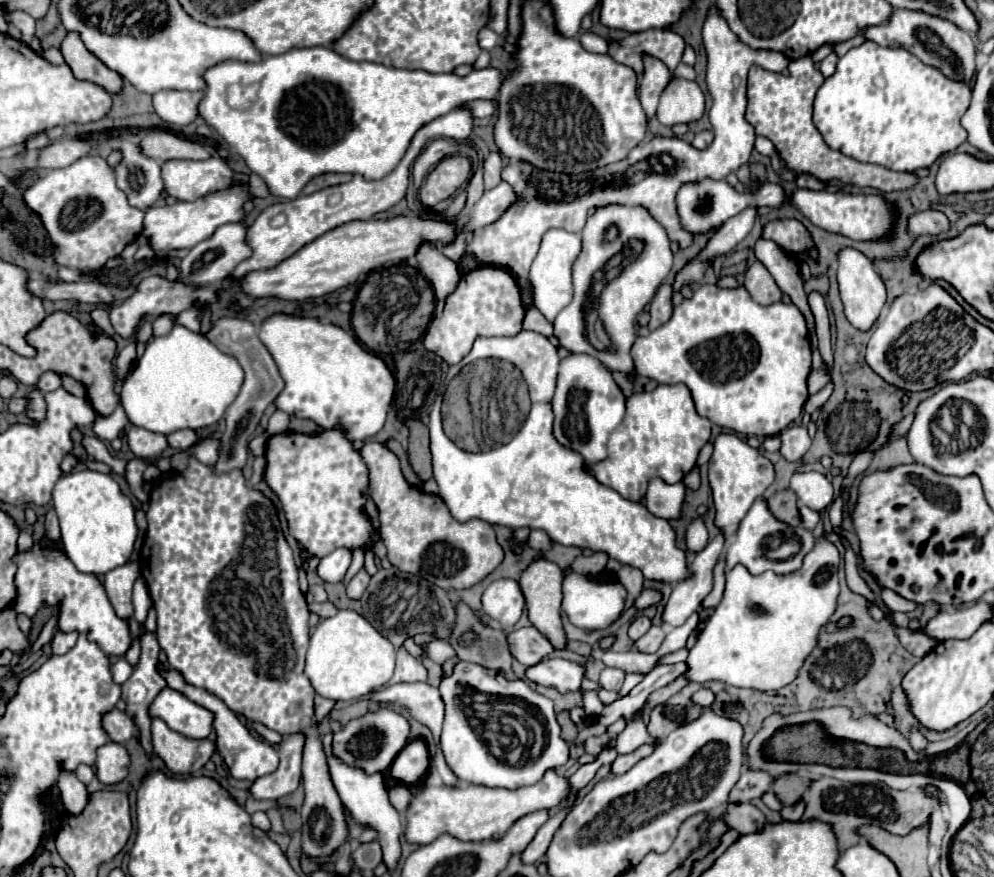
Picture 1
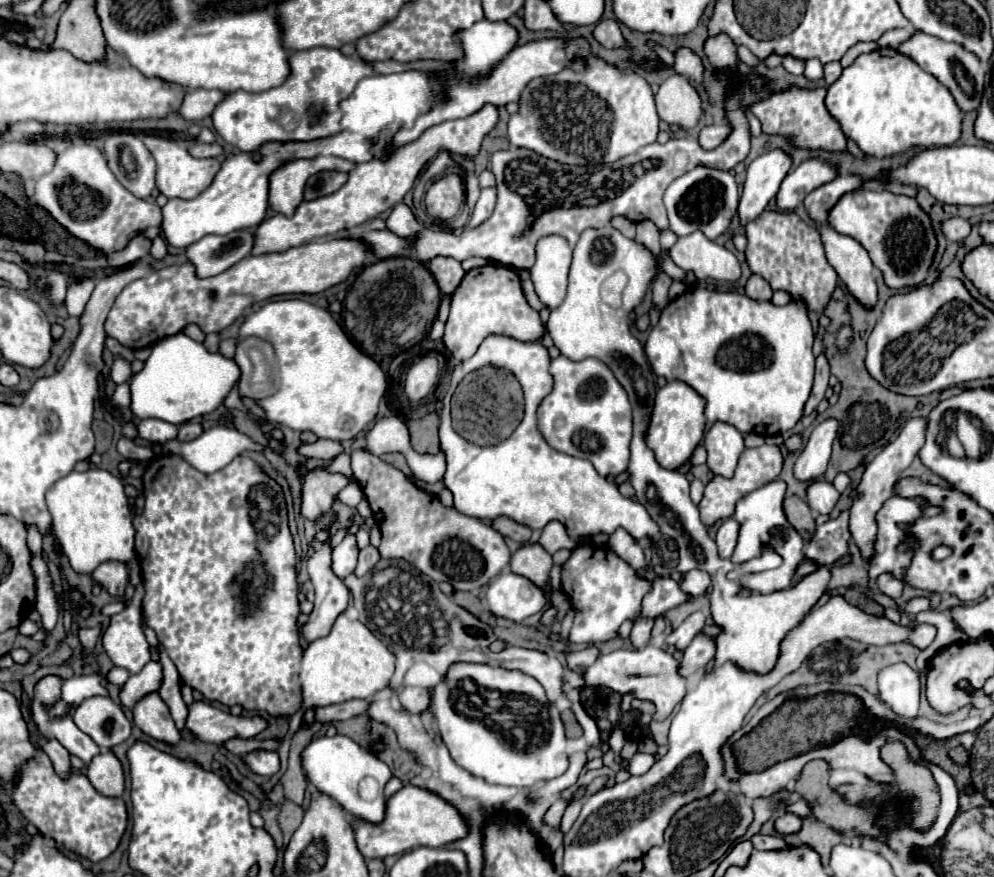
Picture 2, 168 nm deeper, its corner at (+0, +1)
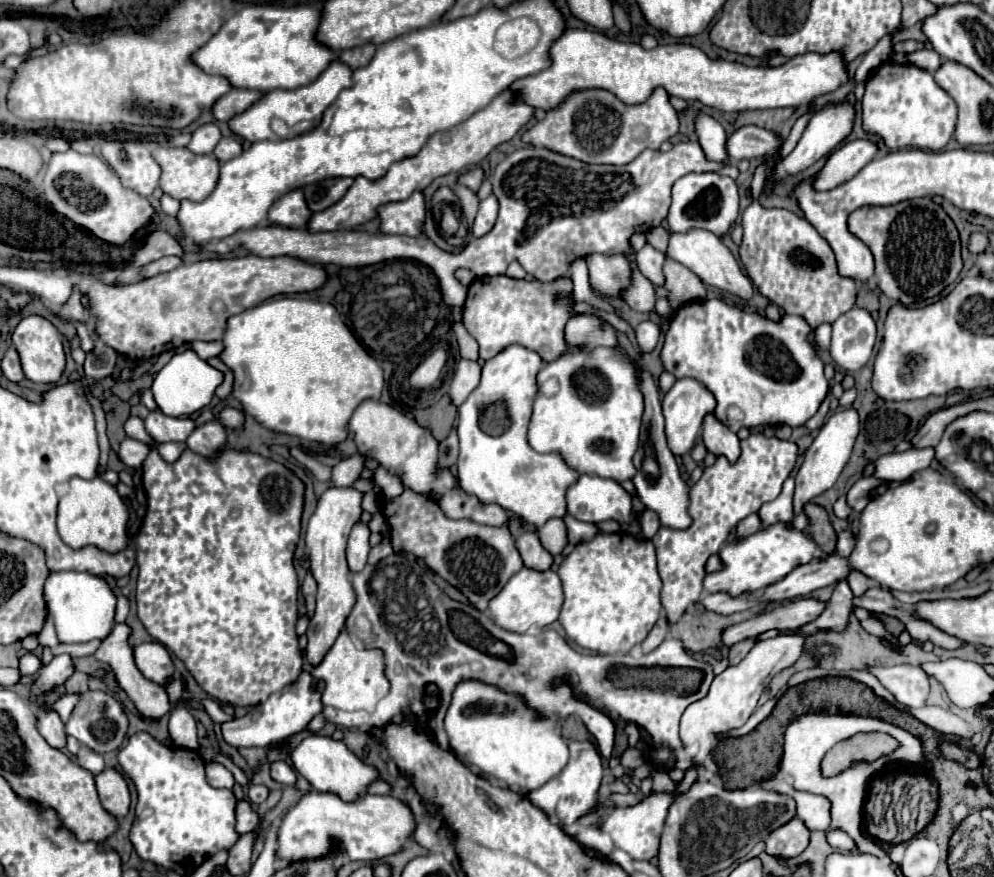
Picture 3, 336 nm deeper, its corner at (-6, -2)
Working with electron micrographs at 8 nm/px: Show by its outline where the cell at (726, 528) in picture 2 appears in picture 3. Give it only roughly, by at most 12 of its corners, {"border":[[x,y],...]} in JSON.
{"border":[[759,515],[739,521],[735,539],[745,539],[761,529]]}

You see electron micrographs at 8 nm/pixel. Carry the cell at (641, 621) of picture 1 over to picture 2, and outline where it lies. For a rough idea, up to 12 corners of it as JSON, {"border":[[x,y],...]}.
{"border":[[639,618],[631,630],[635,648],[645,648],[651,640],[651,618]]}

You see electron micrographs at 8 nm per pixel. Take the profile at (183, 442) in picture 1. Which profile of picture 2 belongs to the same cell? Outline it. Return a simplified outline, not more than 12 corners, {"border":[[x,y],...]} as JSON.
{"border":[[201,424],[179,426],[179,442],[191,442],[201,436]]}

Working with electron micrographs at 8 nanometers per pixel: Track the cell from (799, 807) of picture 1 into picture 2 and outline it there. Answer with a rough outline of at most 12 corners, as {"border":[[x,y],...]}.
{"border":[[791,812],[779,814],[775,830],[781,836],[801,830],[801,818]]}

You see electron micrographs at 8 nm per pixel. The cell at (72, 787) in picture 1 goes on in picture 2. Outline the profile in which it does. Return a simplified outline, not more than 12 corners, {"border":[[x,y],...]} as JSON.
{"border":[[53,738],[43,750],[59,776],[71,772],[69,752]]}

